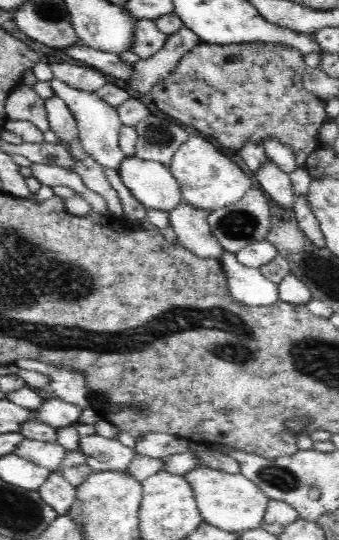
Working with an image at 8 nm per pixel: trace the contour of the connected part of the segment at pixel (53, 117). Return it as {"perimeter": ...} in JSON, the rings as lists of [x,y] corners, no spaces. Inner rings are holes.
{"perimeter":[[[57,95],[45,100],[45,109],[49,118],[50,130],[63,141],[76,140],[79,136],[79,126],[67,104]]]}

